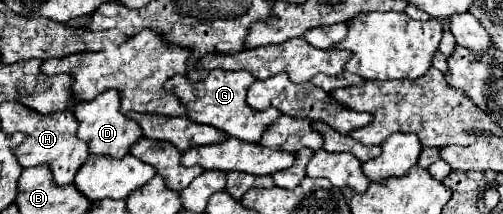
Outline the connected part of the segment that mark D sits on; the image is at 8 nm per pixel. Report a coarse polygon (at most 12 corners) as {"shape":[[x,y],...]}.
{"shape":[[106,90],[76,104],[76,136],[90,154],[124,158],[140,138]]}

